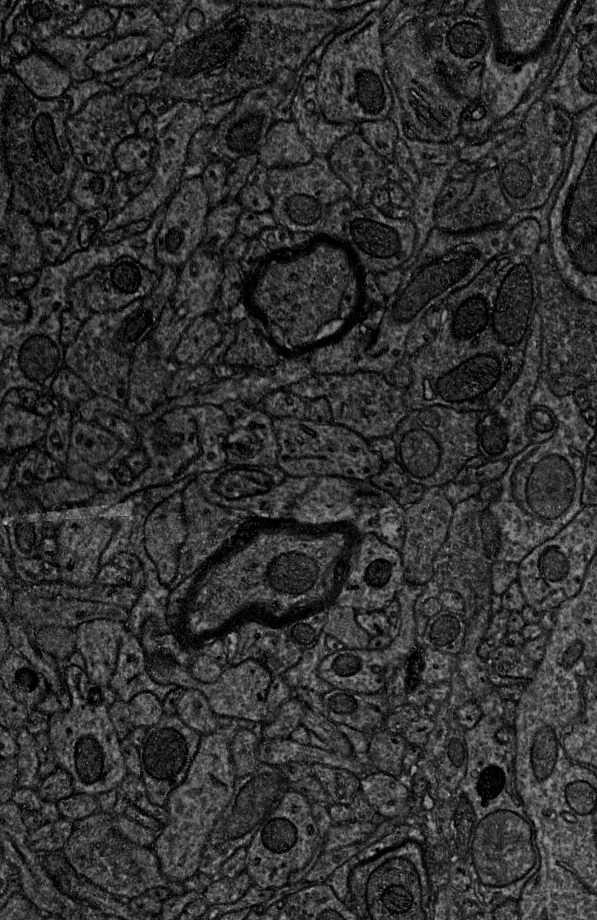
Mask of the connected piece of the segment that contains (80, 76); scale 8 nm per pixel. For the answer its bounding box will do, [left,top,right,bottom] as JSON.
[34,33,112,82]

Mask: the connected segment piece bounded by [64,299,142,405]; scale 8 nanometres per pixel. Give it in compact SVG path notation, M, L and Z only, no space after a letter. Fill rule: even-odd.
M137 299L119 310L92 313L82 323L75 340L65 346L64 366L79 376L94 395L104 396L125 405L128 399L131 355L115 351L112 341L123 321L141 304L142 299Z

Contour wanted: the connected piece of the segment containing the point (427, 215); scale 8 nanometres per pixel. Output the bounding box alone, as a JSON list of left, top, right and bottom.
[383,66,470,271]

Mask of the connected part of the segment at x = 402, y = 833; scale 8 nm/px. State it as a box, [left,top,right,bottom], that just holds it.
[356,822,424,863]

